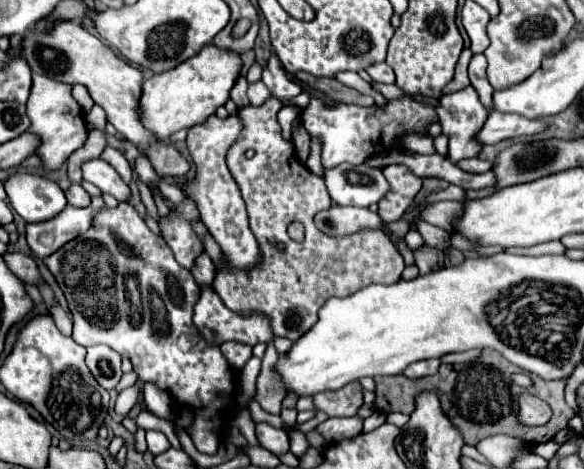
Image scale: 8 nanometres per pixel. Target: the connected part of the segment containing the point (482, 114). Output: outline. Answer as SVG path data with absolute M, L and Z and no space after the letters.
M473 86L445 94L437 104L439 124L449 138L449 160L457 164L463 158L475 158L481 144L475 140L479 126L485 124L489 112L479 102Z

